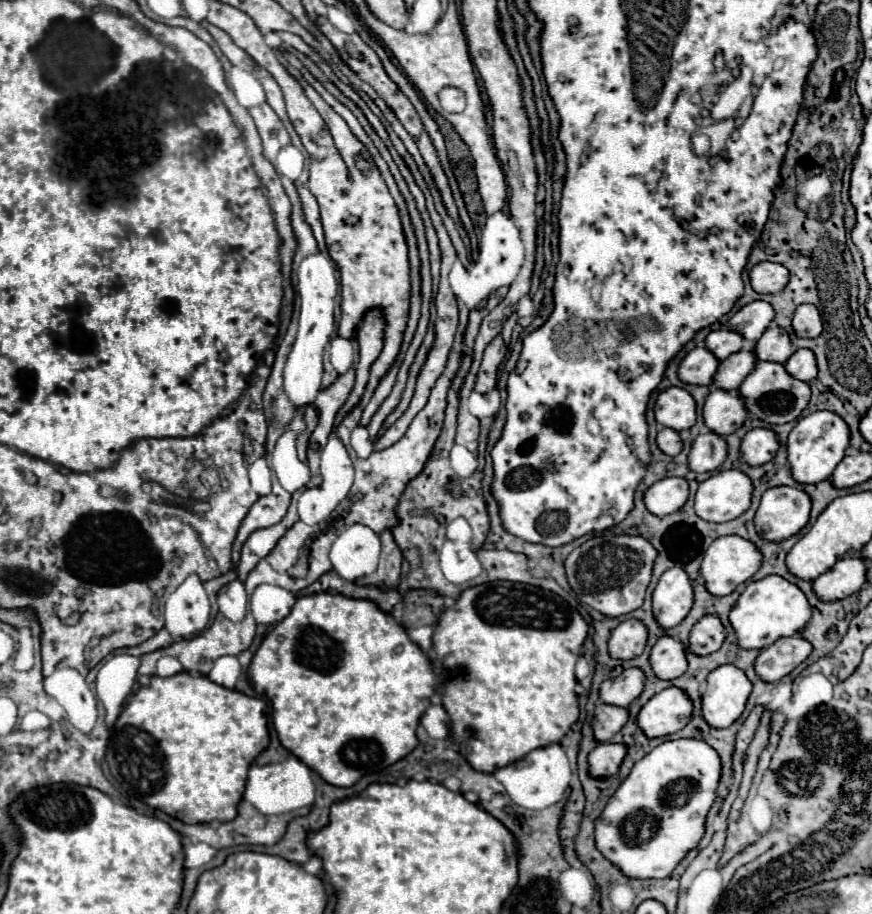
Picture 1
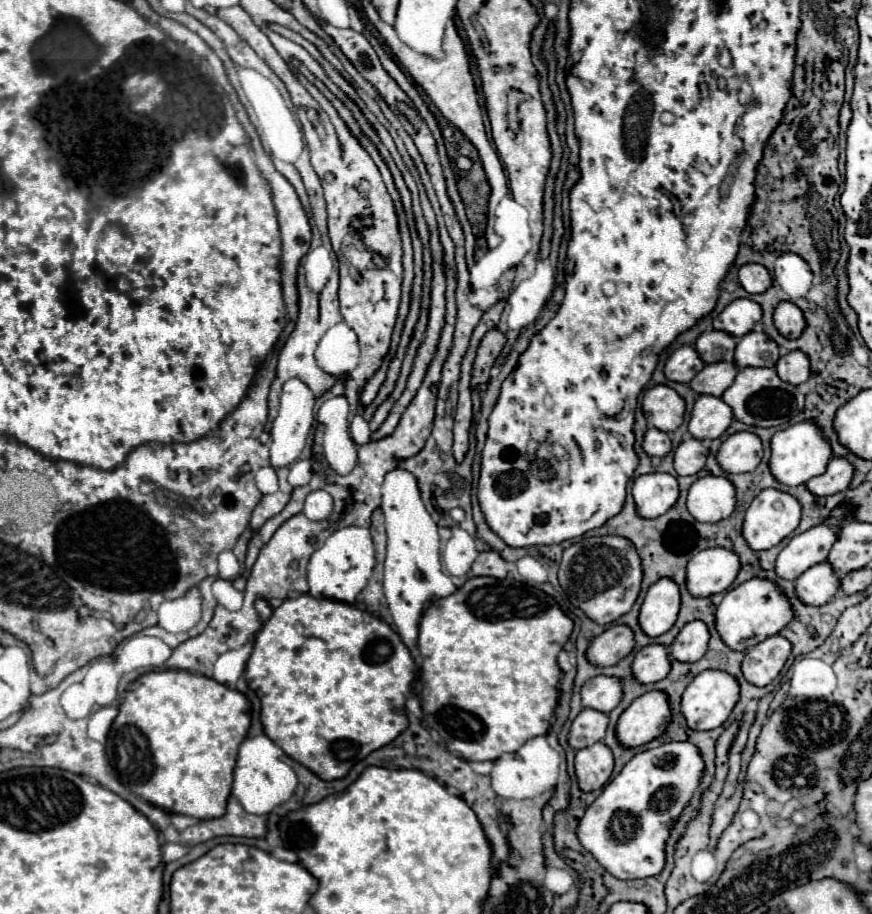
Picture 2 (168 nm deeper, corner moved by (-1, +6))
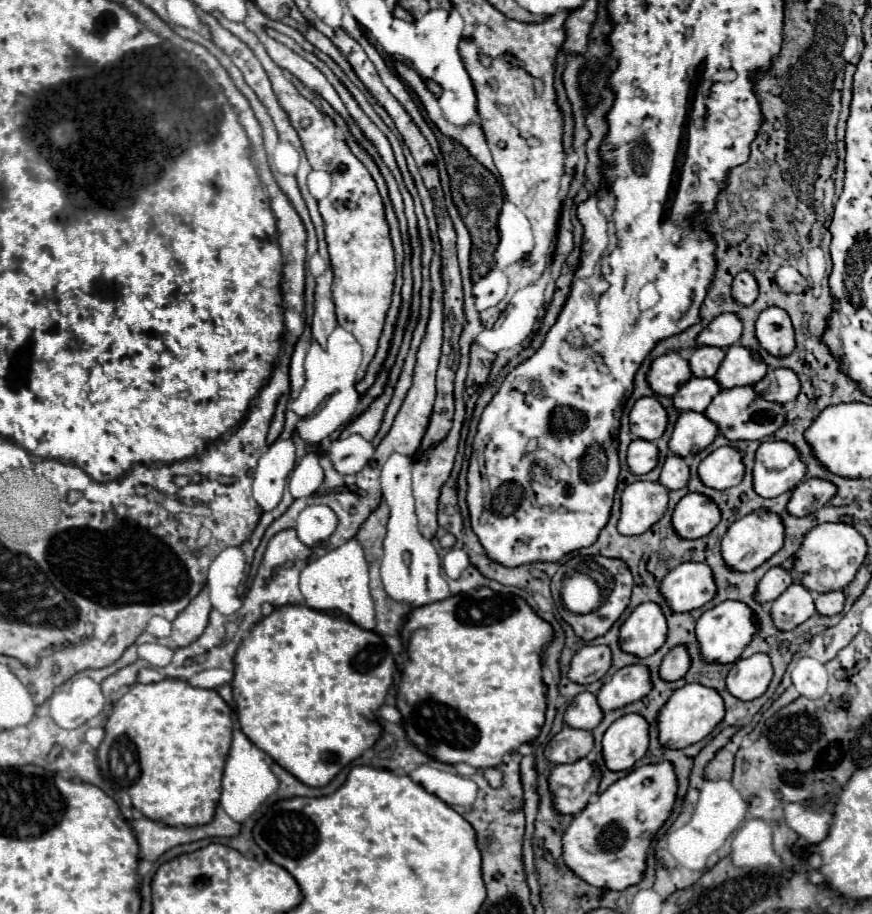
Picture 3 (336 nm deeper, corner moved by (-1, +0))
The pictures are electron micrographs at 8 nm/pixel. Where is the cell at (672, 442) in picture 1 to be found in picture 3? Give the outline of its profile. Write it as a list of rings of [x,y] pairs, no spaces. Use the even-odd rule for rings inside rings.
[[[633,439],[627,449],[627,467],[633,475],[645,475],[657,465],[659,451],[653,443],[643,439]]]

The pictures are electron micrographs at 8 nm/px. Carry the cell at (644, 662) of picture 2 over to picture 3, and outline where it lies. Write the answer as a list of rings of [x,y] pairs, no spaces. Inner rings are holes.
[[[629,665],[619,669],[611,677],[611,681],[597,691],[597,703],[601,711],[607,713],[643,699],[649,691],[651,691],[649,669],[643,665]]]

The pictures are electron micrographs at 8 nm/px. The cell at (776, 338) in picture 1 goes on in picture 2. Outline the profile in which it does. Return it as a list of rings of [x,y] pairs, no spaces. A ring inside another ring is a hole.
[[[763,331],[743,335],[735,349],[737,367],[775,367],[779,361],[779,345]]]

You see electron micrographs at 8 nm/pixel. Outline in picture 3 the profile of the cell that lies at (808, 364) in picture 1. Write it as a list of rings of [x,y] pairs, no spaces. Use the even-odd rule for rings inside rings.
[[[773,369],[759,383],[753,385],[755,393],[773,403],[791,403],[801,391],[799,377],[791,369]]]

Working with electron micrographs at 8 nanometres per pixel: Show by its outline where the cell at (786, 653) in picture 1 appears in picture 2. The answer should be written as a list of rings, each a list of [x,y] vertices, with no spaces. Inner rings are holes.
[[[773,635],[757,643],[755,647],[747,649],[741,669],[749,683],[757,687],[769,685],[781,673],[789,653],[791,641],[787,641],[783,635]]]

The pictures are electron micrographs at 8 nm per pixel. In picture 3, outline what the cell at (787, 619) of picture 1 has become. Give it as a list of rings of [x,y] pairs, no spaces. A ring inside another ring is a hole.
[[[723,601],[717,607],[705,611],[695,625],[695,635],[699,641],[701,655],[707,663],[735,663],[743,649],[751,643],[757,625],[753,621],[751,609],[739,601]]]

